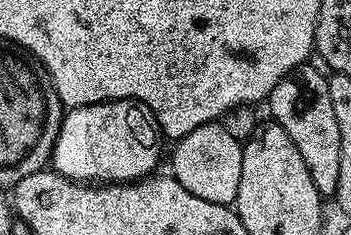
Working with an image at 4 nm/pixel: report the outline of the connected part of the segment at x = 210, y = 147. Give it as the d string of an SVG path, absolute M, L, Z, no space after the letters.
M207 122L178 138L174 145L171 175L191 195L218 205L228 206L235 201L241 177L242 142L230 135L220 122Z

